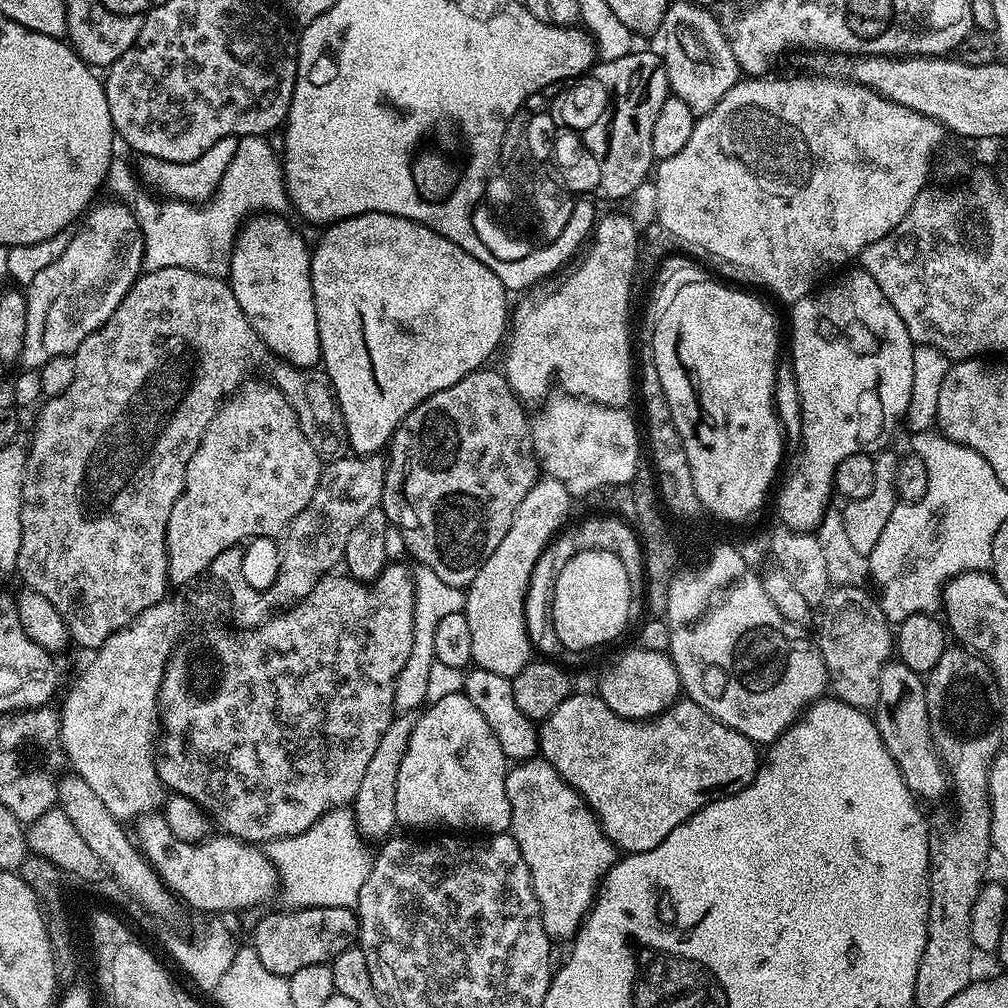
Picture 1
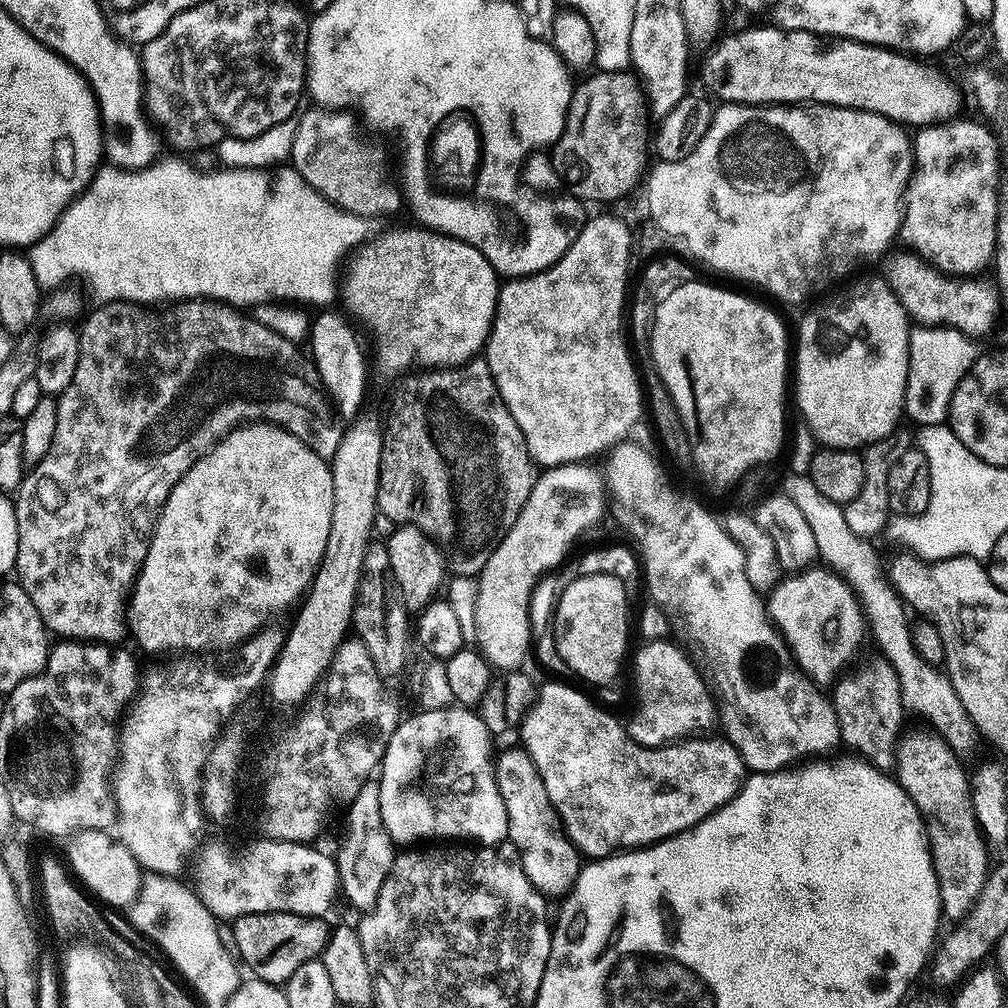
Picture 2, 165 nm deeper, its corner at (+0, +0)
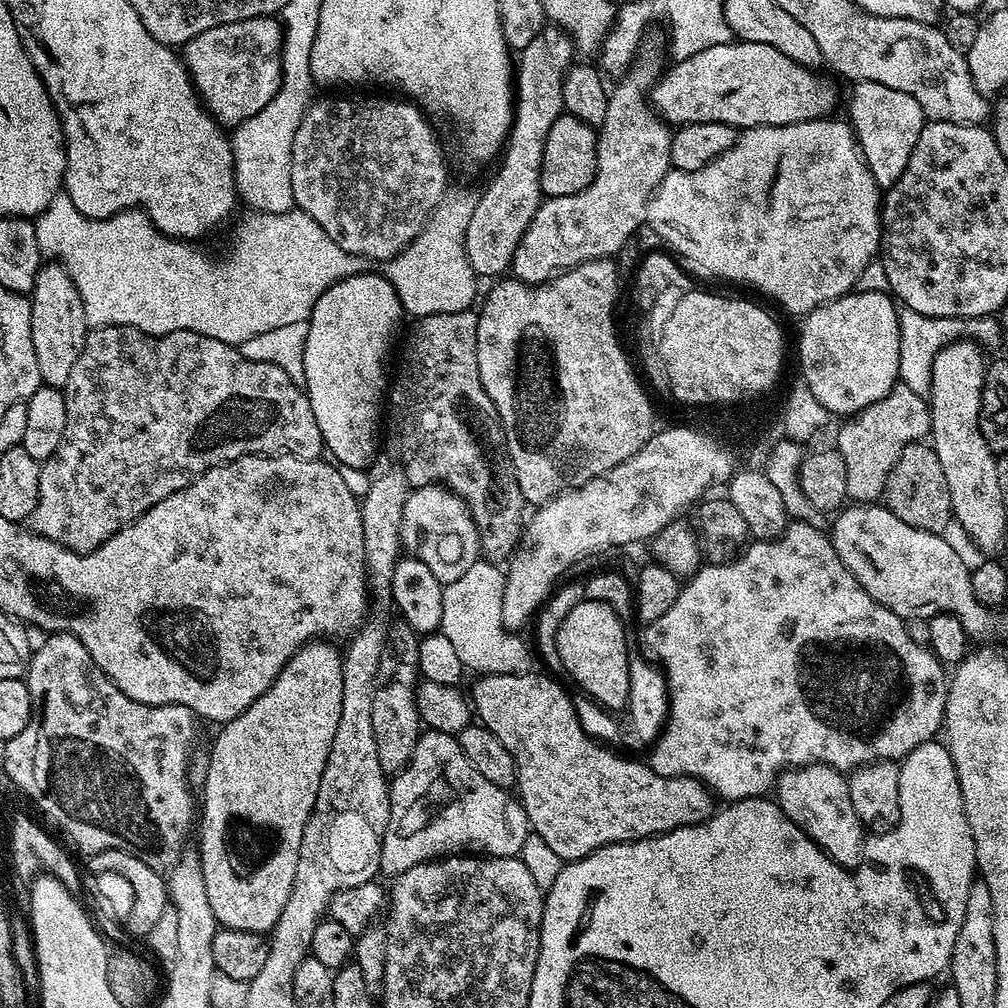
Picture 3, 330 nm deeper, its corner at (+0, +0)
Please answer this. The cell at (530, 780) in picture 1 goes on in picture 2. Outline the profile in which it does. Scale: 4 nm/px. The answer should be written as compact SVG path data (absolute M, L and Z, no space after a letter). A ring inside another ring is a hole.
M523 747L508 748L495 757L496 781L498 794L502 794L502 802L506 806L508 819L508 840L518 850L522 870L534 882L534 886L545 897L563 898L574 886L582 867L582 857L577 848L568 841L550 798L546 794L546 786L542 786L542 778Z

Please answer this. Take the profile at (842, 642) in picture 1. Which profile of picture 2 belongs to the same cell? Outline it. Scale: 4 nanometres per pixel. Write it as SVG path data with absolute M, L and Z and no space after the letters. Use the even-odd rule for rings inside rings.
M884 658L860 668L849 680L837 679L830 699L840 723L840 738L859 759L881 770L896 763L896 742L902 735L906 705L900 693L898 674ZM901 727L901 728L900 728Z

